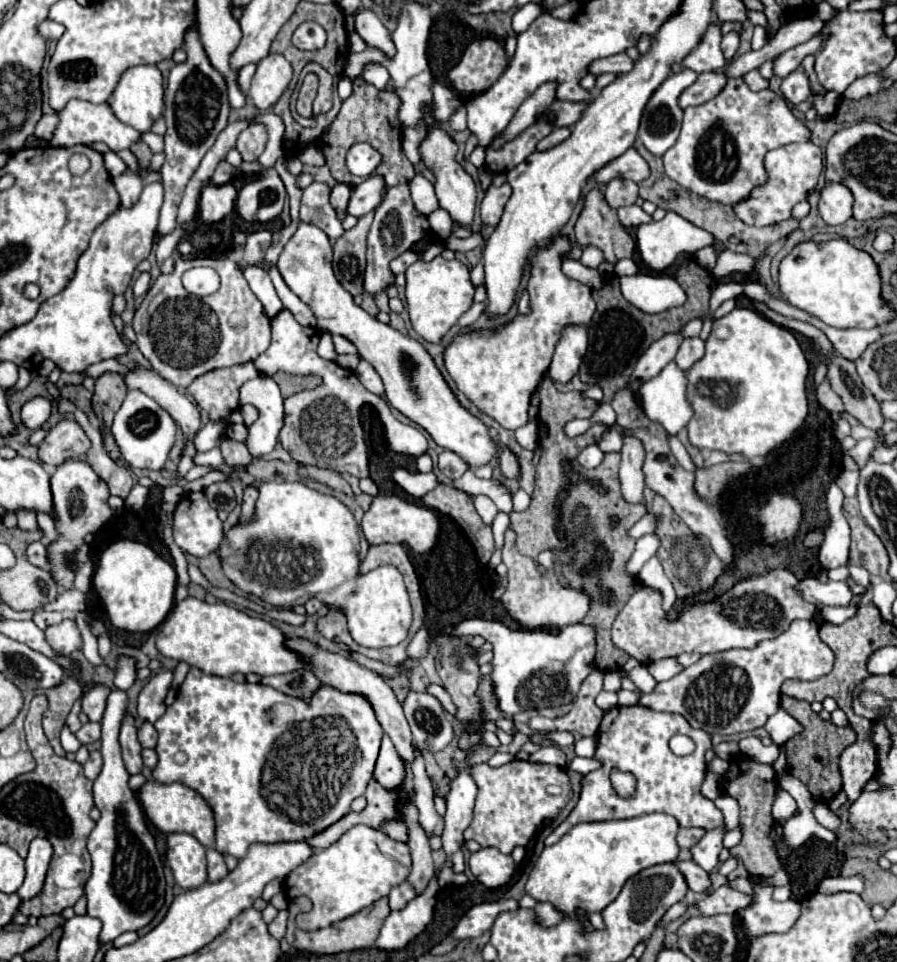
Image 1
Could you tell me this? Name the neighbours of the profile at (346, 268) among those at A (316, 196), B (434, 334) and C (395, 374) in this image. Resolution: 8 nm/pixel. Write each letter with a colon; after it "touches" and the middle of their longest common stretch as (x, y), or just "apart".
A: touches (339, 235)
B: apart
C: touches (343, 287)

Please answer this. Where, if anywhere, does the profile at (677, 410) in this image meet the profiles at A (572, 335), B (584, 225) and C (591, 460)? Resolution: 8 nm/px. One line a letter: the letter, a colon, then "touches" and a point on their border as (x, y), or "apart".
A: apart
B: apart
C: apart

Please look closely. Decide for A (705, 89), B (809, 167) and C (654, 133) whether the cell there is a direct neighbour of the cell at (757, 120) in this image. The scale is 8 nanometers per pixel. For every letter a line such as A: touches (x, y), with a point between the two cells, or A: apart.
A: touches (710, 99)
B: touches (767, 170)
C: touches (677, 136)

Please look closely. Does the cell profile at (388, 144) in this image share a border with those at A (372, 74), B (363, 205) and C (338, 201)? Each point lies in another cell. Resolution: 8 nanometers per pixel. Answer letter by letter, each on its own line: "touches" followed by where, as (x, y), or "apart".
A: touches (372, 83)
B: touches (382, 179)
C: touches (345, 183)

